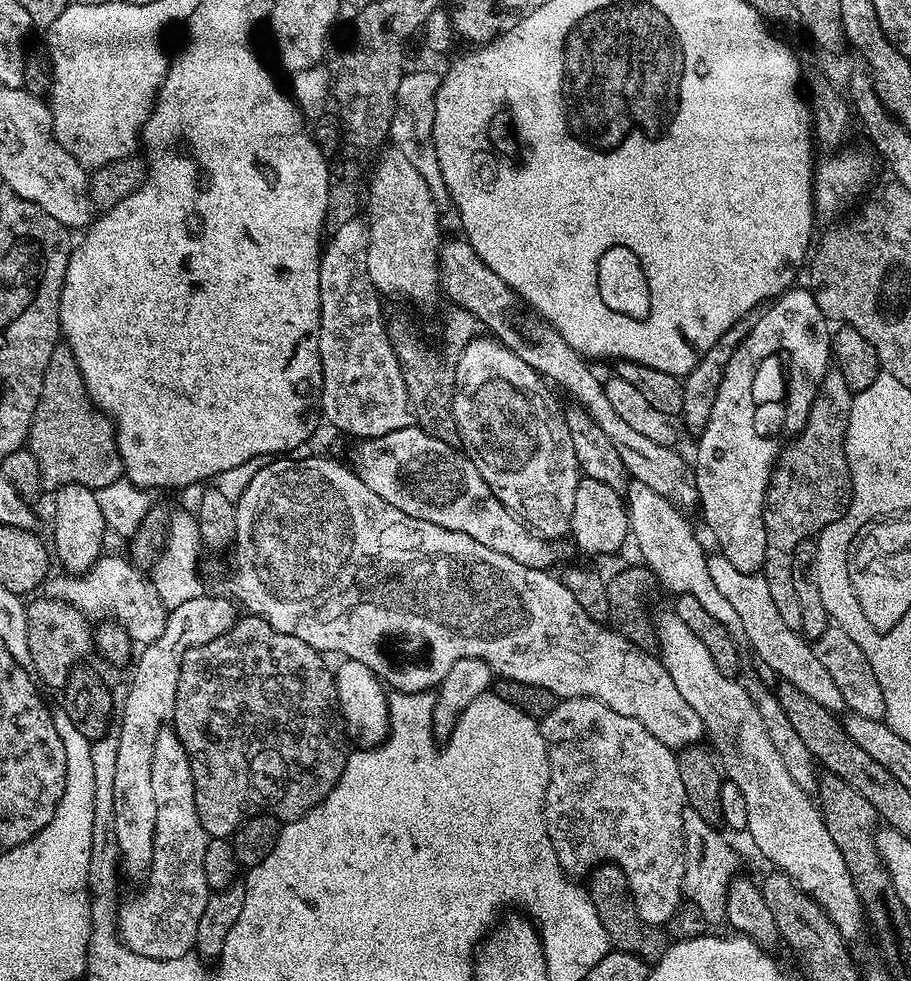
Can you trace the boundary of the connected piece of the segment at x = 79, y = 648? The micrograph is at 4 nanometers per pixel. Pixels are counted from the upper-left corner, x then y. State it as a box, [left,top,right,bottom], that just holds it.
[26,599,94,690]

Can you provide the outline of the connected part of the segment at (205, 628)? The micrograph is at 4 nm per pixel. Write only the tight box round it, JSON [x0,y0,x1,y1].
[114,594,237,877]

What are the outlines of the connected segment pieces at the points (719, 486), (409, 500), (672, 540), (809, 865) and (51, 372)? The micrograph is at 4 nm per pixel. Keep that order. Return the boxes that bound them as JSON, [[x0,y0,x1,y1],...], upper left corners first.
[[694,286,830,572],[350,426,556,570],[626,480,743,638],[653,610,865,938],[26,346,124,490]]

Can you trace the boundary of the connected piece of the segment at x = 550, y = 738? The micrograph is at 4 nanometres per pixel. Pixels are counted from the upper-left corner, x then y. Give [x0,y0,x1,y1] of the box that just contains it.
[539,698,686,925]

